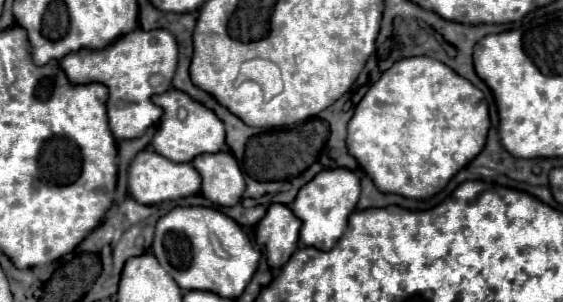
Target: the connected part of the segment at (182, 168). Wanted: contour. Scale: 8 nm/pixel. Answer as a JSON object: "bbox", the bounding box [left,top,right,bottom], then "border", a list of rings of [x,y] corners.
{"bbox":[129,149,201,205],"border":[[[145,149],[139,151],[129,167],[129,195],[143,203],[143,205],[155,205],[169,199],[179,199],[197,193],[201,187],[201,177],[197,177],[197,169],[193,169],[191,163],[175,163],[167,157],[161,157],[159,153]]]}

